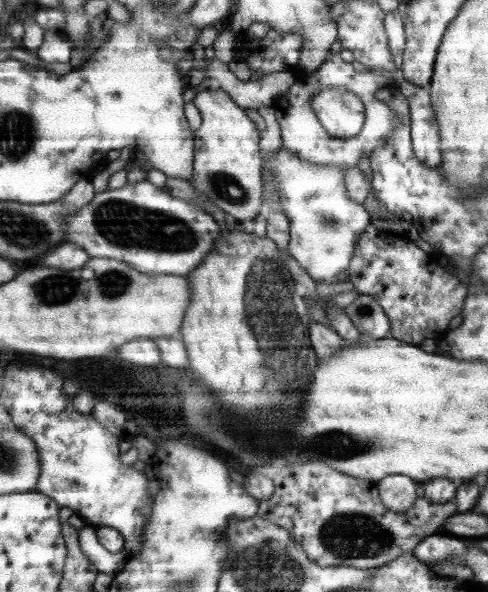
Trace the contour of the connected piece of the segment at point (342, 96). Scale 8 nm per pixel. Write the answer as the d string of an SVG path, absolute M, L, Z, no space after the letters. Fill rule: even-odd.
M346 87L319 91L311 103L320 123L334 139L353 138L363 129L366 121L363 100Z

